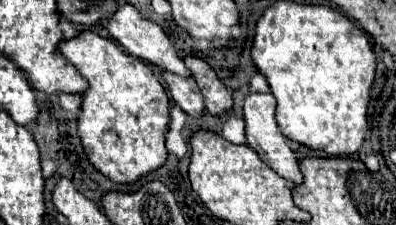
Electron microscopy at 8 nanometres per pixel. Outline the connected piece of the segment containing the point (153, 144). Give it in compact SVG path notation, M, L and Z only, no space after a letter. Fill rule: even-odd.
M80 31L72 39L62 39L58 51L88 81L76 119L78 137L88 161L116 183L134 183L142 175L158 169L166 161L164 133L170 123L168 95L152 69L126 55L114 41L94 31Z

